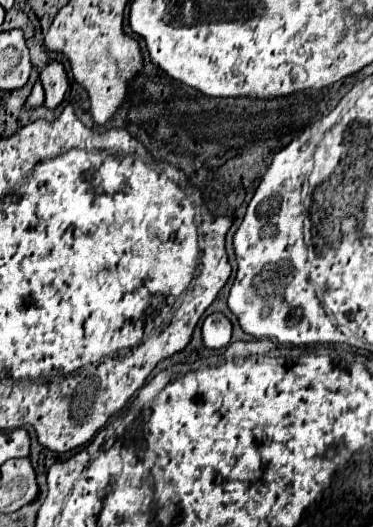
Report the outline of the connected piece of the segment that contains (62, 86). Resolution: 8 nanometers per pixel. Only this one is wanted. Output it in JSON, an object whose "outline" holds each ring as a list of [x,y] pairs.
{"outline":[[[50,61],[50,65],[40,73],[40,83],[46,91],[44,105],[54,111],[64,101],[64,95],[68,91],[68,77],[64,67],[56,61]]]}

